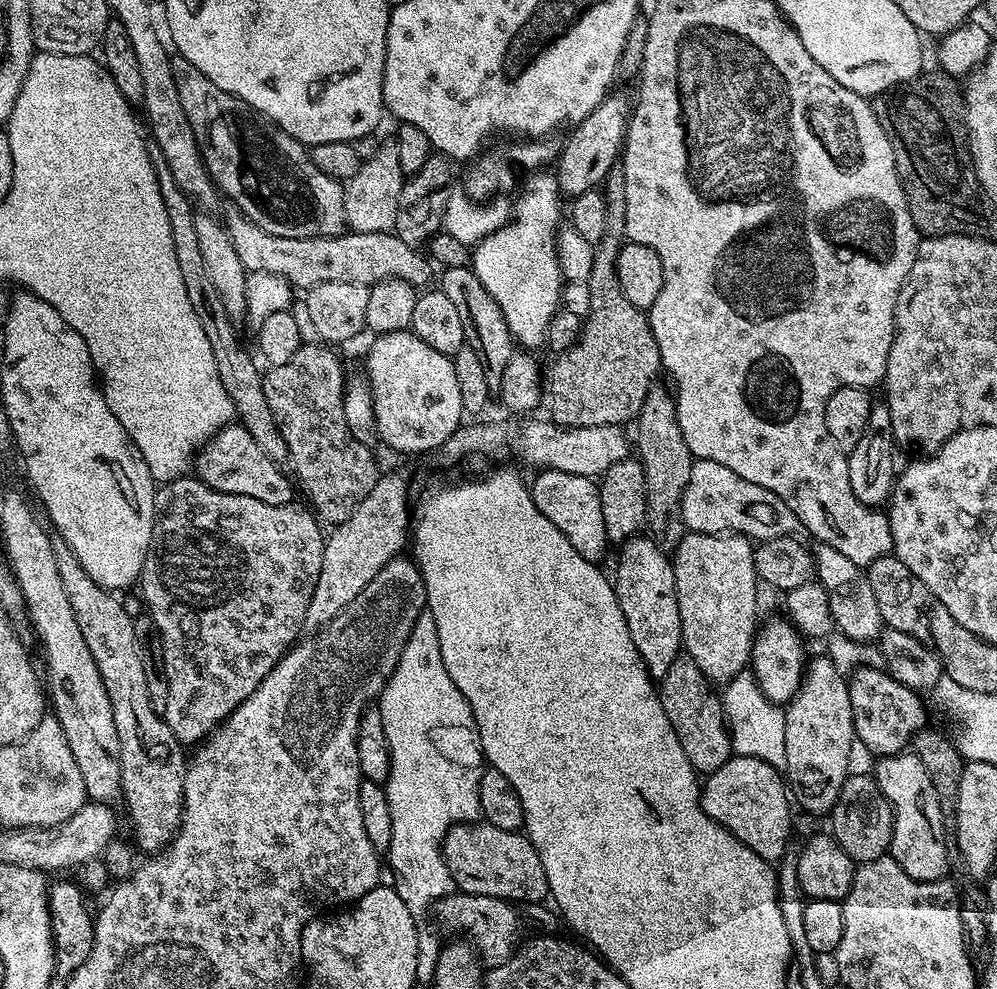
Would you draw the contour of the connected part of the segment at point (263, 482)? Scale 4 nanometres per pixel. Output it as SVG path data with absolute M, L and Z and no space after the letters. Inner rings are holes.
M239 422L218 430L194 457L195 475L214 490L222 490L226 494L246 494L246 498L258 498L258 502L266 502L270 506L293 503L293 481L288 481L276 468L279 468L277 461L268 457L266 450L262 450L262 446L250 438Z

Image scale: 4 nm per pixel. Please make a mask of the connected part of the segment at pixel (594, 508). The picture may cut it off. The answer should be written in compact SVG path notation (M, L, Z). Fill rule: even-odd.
M553 468L537 471L535 475L536 481L530 484L534 506L538 506L538 510L566 534L570 546L574 546L582 558L600 562L610 541L606 534L606 518L602 518L602 498L597 481L590 476L566 474Z

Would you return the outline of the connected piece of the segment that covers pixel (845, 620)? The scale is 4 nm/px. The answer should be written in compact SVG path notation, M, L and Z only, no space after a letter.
M817 543L814 548L816 562L815 579L826 590L830 602L830 614L833 625L844 635L859 642L872 642L881 635L882 621L878 602L874 602L874 590L870 590L865 569L859 564L850 562L846 554L838 554L834 546Z

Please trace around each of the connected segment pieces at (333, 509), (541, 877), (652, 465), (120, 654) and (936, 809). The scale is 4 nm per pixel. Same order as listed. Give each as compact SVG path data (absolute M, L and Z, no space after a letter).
M315 342L316 344L301 343L300 349L291 356L290 362L282 362L282 366L271 366L263 373L264 390L266 392L266 402L270 404L270 414L274 416L274 422L278 426L278 430L282 434L282 438L286 442L286 450L288 451L287 463L292 464L292 468L296 471L295 479L298 481L298 488L308 495L307 503L310 505L311 511L325 525L335 526L346 522L346 518L350 518L350 514L354 514L354 510L358 506L358 502L362 502L362 498L366 498L366 494L370 494L370 490L374 490L377 480L380 479L381 469L376 469L376 460L372 457L373 449L367 444L358 442L358 438L354 438L354 434L350 434L350 426L346 426L346 410L344 409L344 386L346 383L346 371L340 365L340 360L335 356L333 349L323 342Z
M483 822L456 824L444 835L443 850L444 861L459 891L471 896L489 896L507 900L520 906L539 904L549 899L546 869L542 867L542 858L538 858L538 850L534 850L534 846L523 831L498 830L498 826L490 826Z
M653 386L642 402L642 410L634 427L640 433L634 436L634 444L640 447L638 459L644 466L644 501L648 507L646 528L653 540L665 550L675 550L685 534L682 518L682 494L686 482L690 482L693 455L686 438L682 438L682 426L678 426L678 414L673 393L667 387Z
M56 538L52 541L56 561L58 562L58 574L62 577L62 586L66 590L66 598L70 602L70 607L74 609L74 618L78 618L78 630L82 630L82 638L86 638L86 646L90 646L90 654L94 654L94 662L98 666L98 674L102 674L102 686L106 686L106 694L110 694L110 710L114 710L114 727L118 729L118 750L120 751L120 765L122 766L122 789L123 803L128 803L128 814L132 818L132 832L136 835L135 847L142 851L148 852L144 854L159 854L168 845L172 843L176 836L176 831L180 828L180 819L182 818L182 810L184 809L184 773L186 771L186 756L184 760L185 749L178 742L178 738L174 738L174 730L170 730L170 726L164 721L163 715L154 710L154 706L150 702L150 690L148 689L148 675L146 670L142 670L142 658L140 657L140 647L138 646L138 637L136 637L136 621L128 611L124 608L124 600L121 599L115 591L98 586L98 582L94 582L94 578L90 578L90 574L86 574L86 570L82 570L82 566L78 562L78 558L70 550L70 546L65 544L63 540Z
M911 751L881 756L875 761L874 779L892 807L892 847L890 855L915 880L942 880L948 873L948 844L942 826L940 799L930 782L926 766Z

